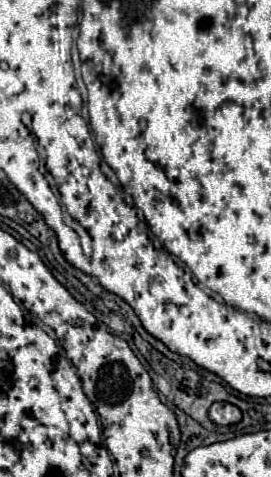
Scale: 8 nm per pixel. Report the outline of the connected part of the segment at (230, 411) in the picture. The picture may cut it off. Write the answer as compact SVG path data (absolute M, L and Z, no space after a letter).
M214 403L210 407L208 415L216 425L232 425L232 423L238 423L242 419L240 409L232 403Z

